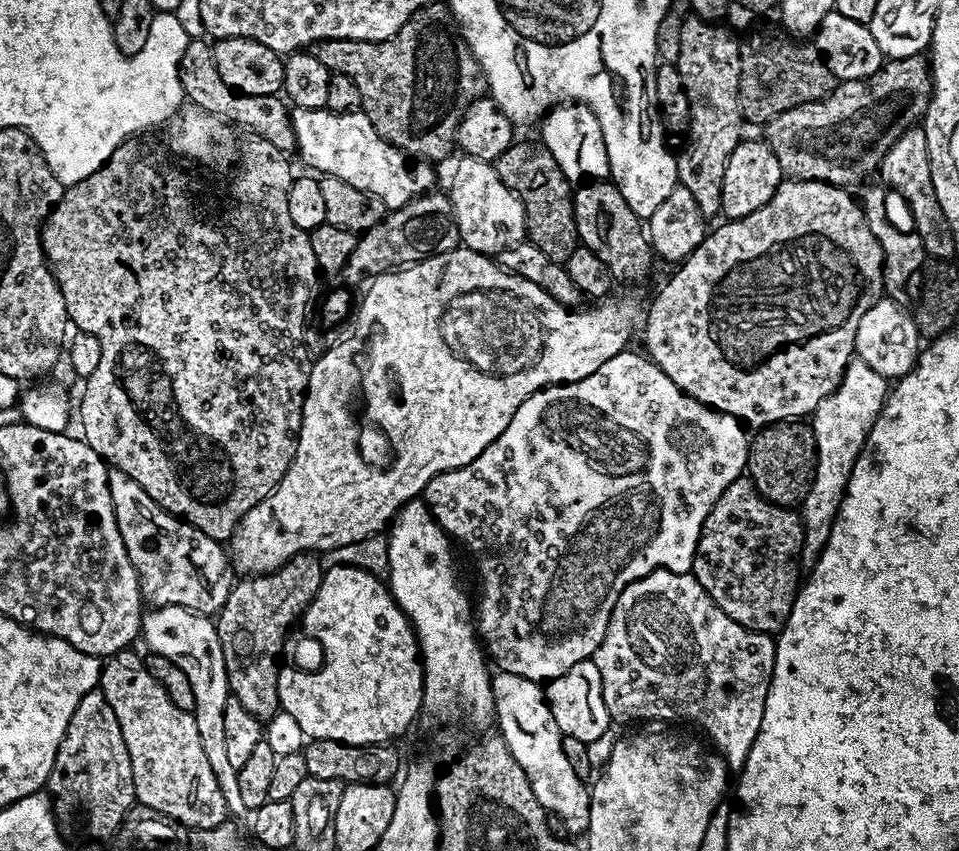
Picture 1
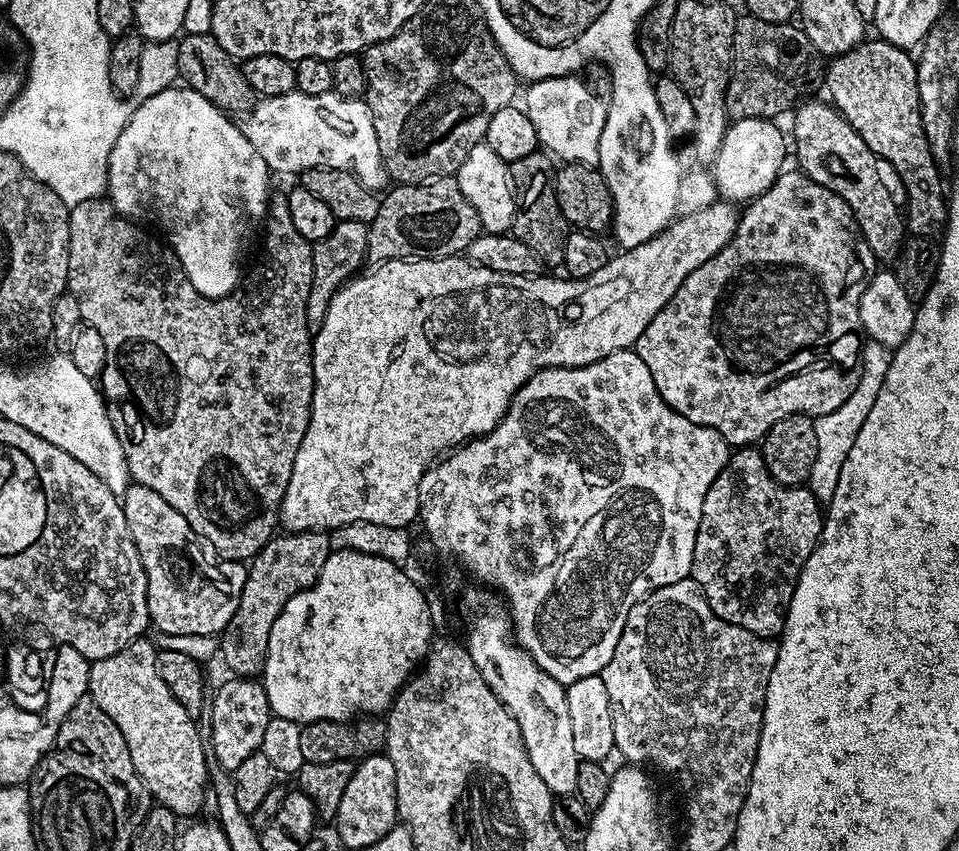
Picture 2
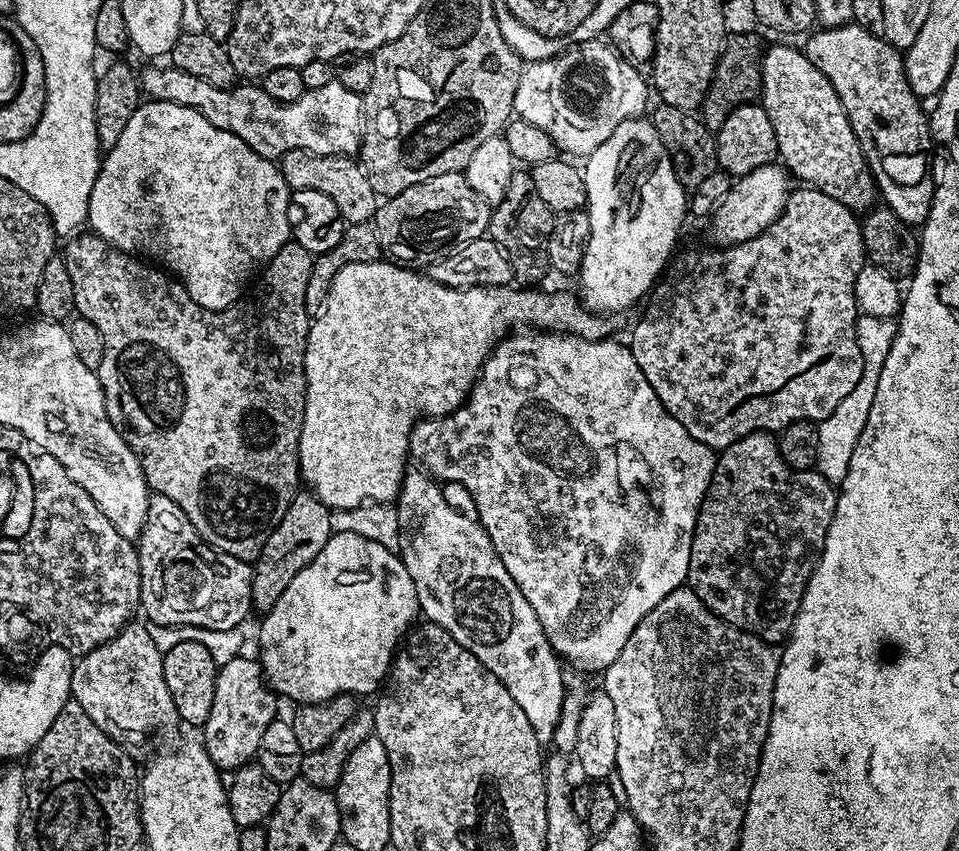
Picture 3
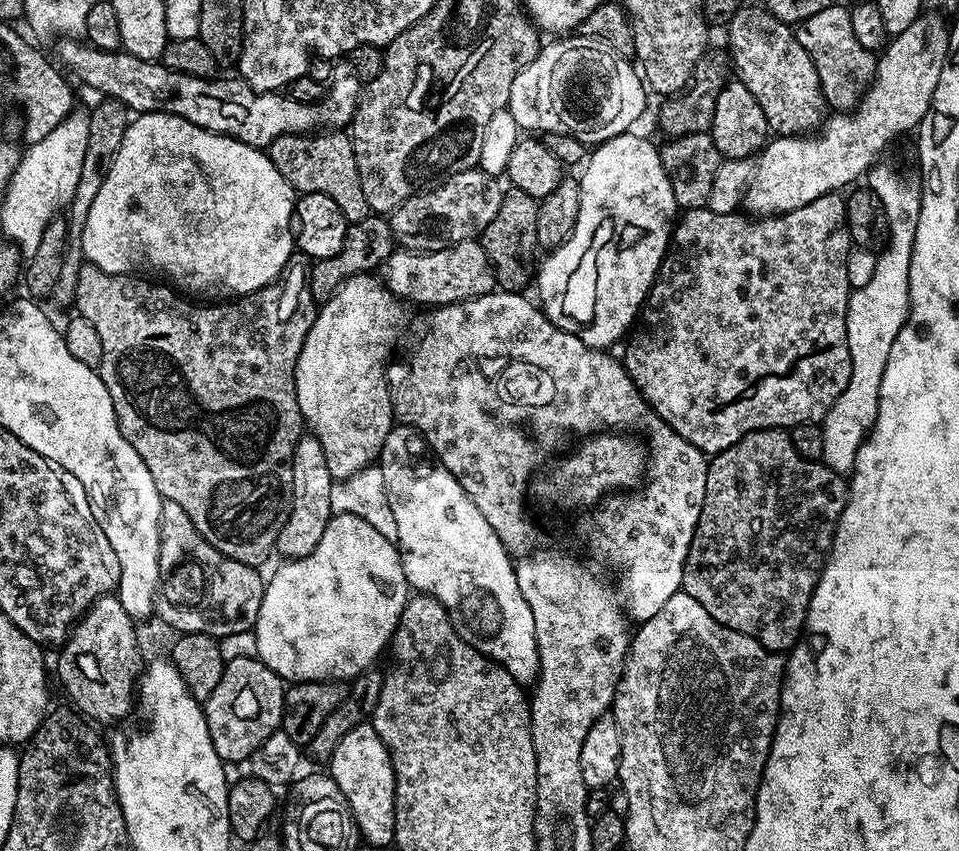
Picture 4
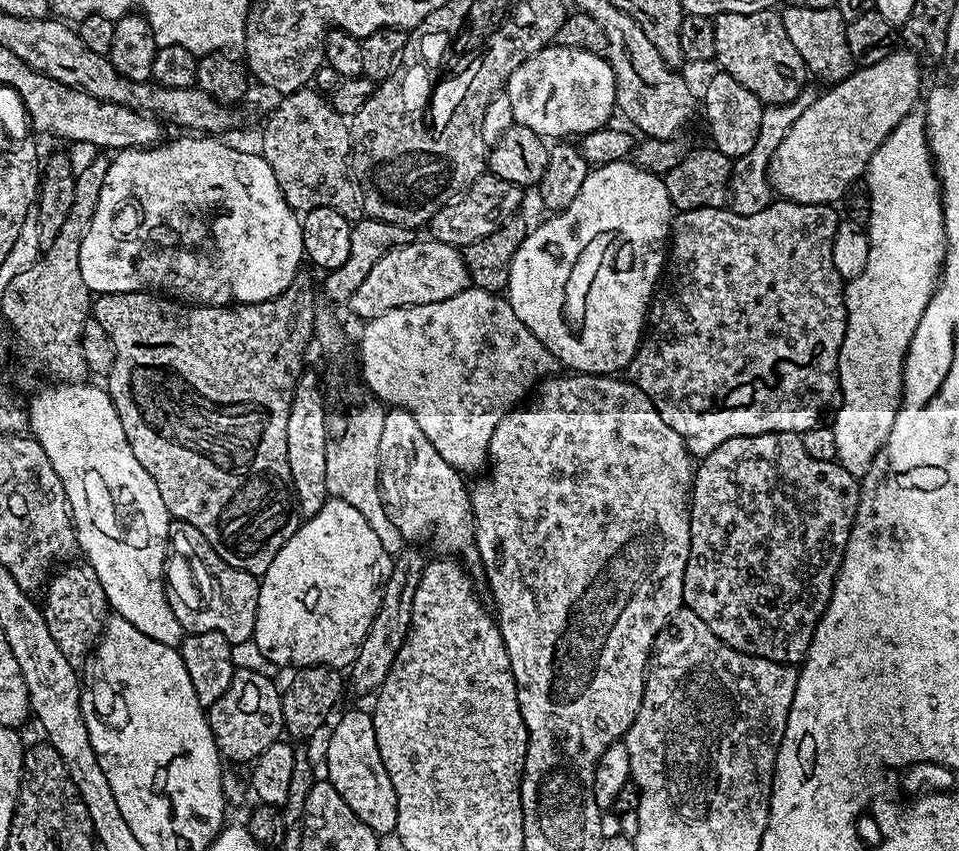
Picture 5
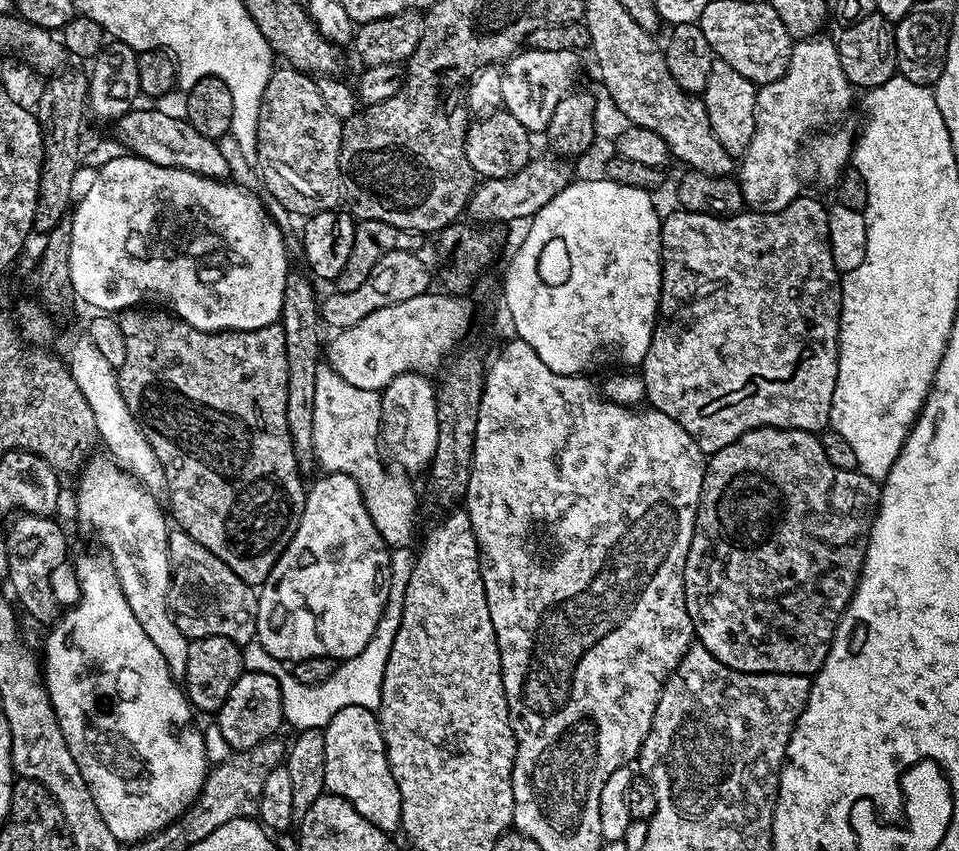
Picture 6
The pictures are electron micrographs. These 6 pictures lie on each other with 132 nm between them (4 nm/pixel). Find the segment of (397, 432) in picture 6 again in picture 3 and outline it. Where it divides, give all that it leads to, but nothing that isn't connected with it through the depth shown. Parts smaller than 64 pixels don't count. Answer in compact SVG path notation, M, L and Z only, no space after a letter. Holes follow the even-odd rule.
M405 471L394 507L398 514L402 559L414 582L423 619L429 624L442 626L442 630L466 646L466 650L470 650L470 654L474 654L474 658L478 658L478 662L482 662L482 666L486 666L486 670L490 670L494 678L498 678L498 682L510 690L510 698L514 698L514 702L522 706L526 718L530 718L530 726L536 731L536 737L542 742L551 741L558 718L562 715L566 687L564 672L560 669L561 657L550 646L542 630L542 622L538 622L538 614L530 610L530 602L522 598L522 590L518 590L514 578L510 578L506 566L502 566L502 558L498 558L479 519L452 508L440 489L443 487L427 471L412 471Z

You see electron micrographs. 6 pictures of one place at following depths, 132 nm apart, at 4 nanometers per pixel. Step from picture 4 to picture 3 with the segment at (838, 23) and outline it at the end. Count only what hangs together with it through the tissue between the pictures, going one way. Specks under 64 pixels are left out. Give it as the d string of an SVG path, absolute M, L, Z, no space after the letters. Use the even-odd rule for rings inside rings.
M849 22L842 26L838 26L837 28L821 27L819 31L820 32L813 31L811 35L807 37L809 40L806 41L805 44L802 44L802 51L805 56L810 58L810 62L814 62L814 66L818 66L818 70L822 70L822 74L826 74L826 78L830 82L830 86L834 86L834 90L838 94L838 98L846 110L846 118L850 118L850 126L858 138L860 149L864 152L864 163L867 171L870 173L871 179L874 181L875 187L878 189L883 203L894 214L898 214L898 218L904 224L909 226L923 225L924 221L928 219L928 215L930 214L932 195L936 192L937 177L934 175L934 168L932 172L932 152L934 156L934 141L932 139L932 126L930 123L929 113L926 111L926 108L924 112L923 106L920 105L923 104L921 97L914 94L914 90L906 78L904 58L901 49L889 44L888 41L884 39L883 35L866 30L862 26L858 26L855 22Z

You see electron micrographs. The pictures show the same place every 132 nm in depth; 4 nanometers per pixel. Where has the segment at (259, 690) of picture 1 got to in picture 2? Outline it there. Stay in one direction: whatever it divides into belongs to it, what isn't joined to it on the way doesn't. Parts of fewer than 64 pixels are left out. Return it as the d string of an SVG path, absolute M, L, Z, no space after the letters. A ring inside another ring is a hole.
M324 530L288 532L283 534L284 536L280 535L273 535L272 539L262 546L262 550L257 552L247 565L248 577L246 586L242 586L242 598L238 598L238 610L234 610L234 618L230 618L230 622L226 622L224 631L218 636L219 655L221 657L224 655L225 666L232 671L229 673L236 678L256 678L263 673L270 630L274 626L278 614L282 614L286 602L290 602L290 598L294 598L294 594L315 584L322 574L322 566L326 562L326 558L333 552L328 541L329 533Z

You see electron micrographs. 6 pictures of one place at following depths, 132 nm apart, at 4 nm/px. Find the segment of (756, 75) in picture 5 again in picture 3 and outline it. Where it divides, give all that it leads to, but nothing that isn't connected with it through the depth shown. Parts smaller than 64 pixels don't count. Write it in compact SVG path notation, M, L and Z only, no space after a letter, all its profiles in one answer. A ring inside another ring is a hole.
M776 44L763 53L760 82L762 106L770 118L770 126L774 126L776 150L783 167L795 179L797 176L805 185L830 194L830 198L840 200L853 212L867 213L877 203L878 196L871 179L860 180L866 176L864 152L826 74L799 47Z

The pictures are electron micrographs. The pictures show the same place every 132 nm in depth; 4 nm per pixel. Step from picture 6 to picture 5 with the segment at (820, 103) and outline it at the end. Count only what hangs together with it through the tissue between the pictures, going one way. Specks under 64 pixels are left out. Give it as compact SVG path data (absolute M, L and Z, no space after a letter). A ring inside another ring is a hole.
M808 90L800 92L798 98L794 98L789 104L770 104L765 107L762 126L758 126L758 142L754 142L754 147L748 153L732 160L732 173L728 183L732 211L749 216L758 214L758 210L766 210L766 206L773 203L774 193L772 184L768 181L768 167L774 150L778 150L782 138L786 138L790 126L794 126L794 122L798 122L799 116L802 115L802 110L806 110L806 106L812 104L814 96L810 92Z

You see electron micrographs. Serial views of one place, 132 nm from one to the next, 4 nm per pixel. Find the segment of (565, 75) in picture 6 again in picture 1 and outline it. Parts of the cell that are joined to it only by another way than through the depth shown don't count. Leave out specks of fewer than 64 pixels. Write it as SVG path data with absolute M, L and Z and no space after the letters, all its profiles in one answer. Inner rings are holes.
M561 102L555 108L549 108L539 121L539 143L558 162L564 177L570 182L591 182L604 180L609 175L606 142L602 138L602 126L598 118L588 109L587 104Z

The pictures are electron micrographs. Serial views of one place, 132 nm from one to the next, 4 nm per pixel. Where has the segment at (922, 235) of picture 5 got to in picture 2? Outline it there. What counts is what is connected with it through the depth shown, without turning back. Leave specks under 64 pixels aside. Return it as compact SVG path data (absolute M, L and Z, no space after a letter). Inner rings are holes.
M876 340L863 343L858 385L838 409L825 416L815 417L818 454L806 484L821 502L834 498L834 489L838 486L838 474L842 474L842 462L846 462L846 454L850 454L854 438L858 438L858 430L862 430L862 422L866 422L866 414L870 414L870 406L874 406L874 398L878 398L878 392L882 390L882 382L888 376L889 359L890 349L886 346L882 346Z

